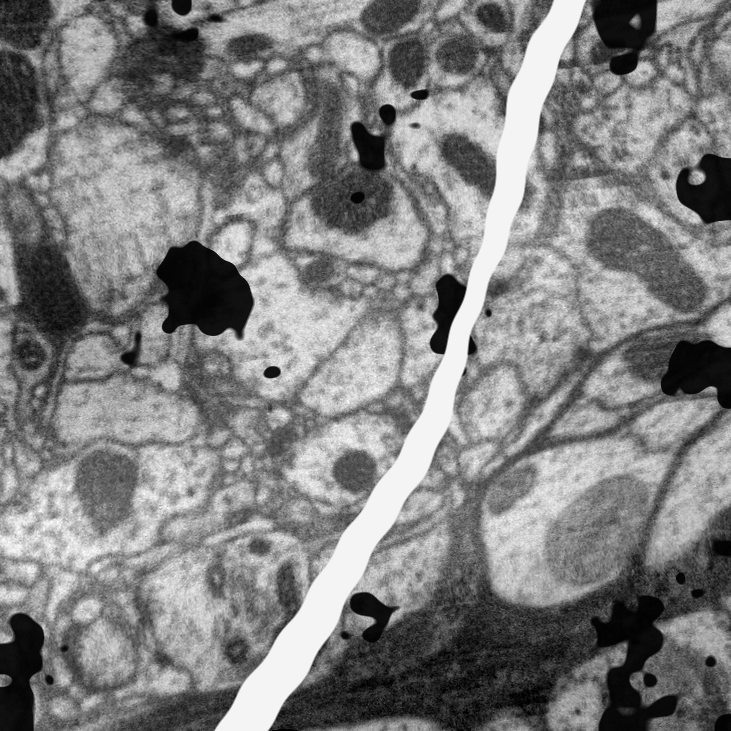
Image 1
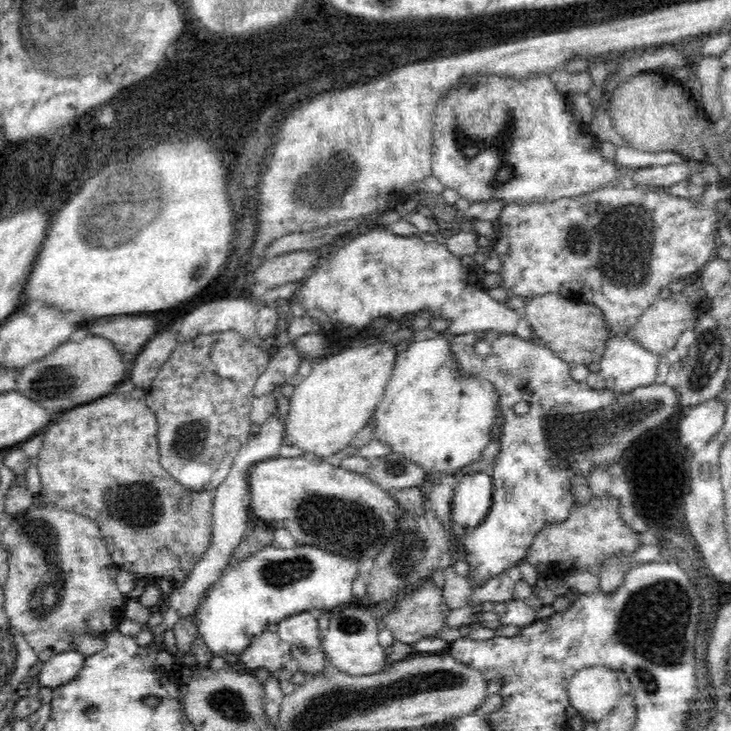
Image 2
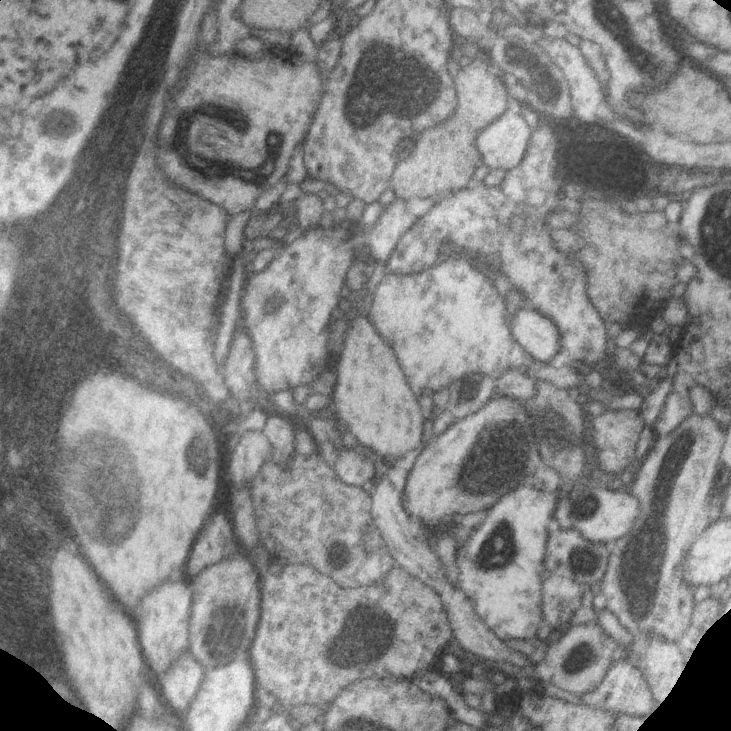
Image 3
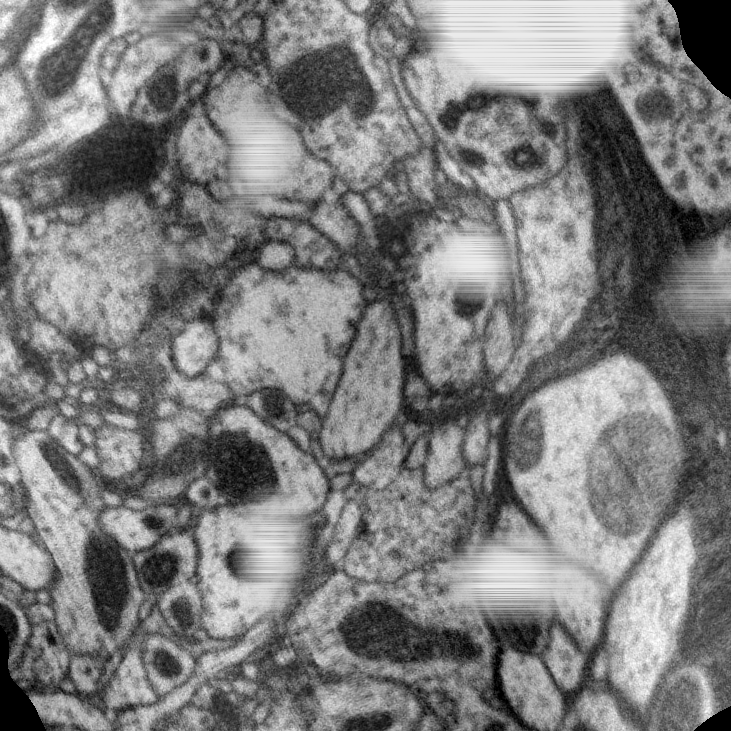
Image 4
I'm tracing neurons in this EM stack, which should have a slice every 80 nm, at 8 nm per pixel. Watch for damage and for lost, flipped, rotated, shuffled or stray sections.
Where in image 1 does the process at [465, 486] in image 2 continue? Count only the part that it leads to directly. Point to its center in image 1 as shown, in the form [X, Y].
[229, 250]

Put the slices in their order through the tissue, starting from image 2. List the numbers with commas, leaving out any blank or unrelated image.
2, 3, 4, 1

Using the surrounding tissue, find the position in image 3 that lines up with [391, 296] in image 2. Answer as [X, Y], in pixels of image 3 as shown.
[318, 308]

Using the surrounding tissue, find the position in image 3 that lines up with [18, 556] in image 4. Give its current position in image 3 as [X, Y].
[730, 539]

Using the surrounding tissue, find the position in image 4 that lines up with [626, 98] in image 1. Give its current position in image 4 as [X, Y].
[272, 730]

